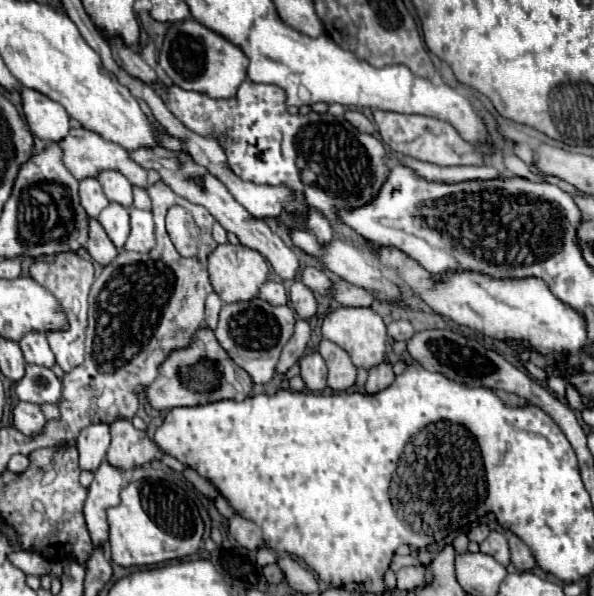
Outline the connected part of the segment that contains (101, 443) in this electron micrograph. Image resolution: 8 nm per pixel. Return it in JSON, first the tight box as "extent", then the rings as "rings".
{"extent":[76,424,110,472],"rings":[[[106,424],[86,426],[76,438],[76,446],[80,452],[80,468],[94,472],[98,464],[104,460],[108,444],[110,444],[110,430]]]}

